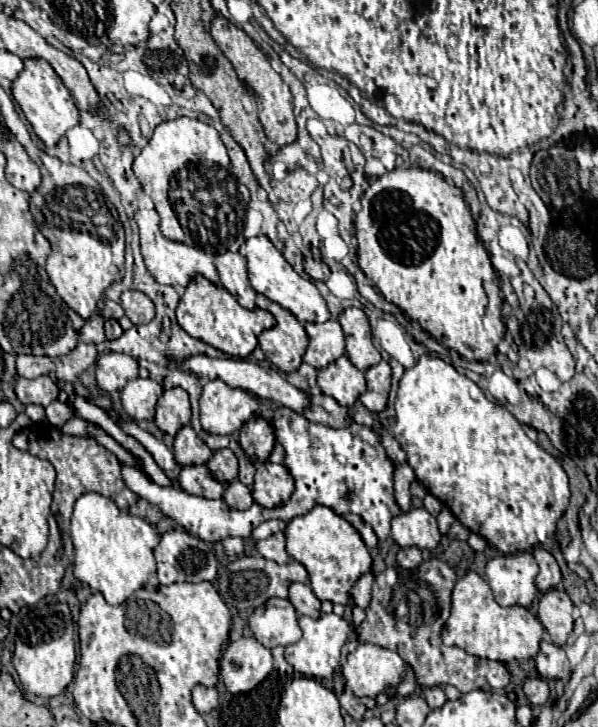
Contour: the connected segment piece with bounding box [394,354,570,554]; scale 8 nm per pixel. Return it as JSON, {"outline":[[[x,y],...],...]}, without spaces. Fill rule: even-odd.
{"outline":[[[424,354],[418,358],[418,362],[408,368],[400,380],[400,386],[398,386],[398,394],[396,394],[396,402],[394,402],[394,408],[396,408],[396,424],[394,424],[394,436],[396,440],[400,442],[402,450],[406,450],[408,454],[408,464],[412,466],[412,470],[416,472],[416,478],[422,482],[422,486],[434,494],[440,502],[444,502],[452,514],[466,526],[470,528],[474,534],[480,534],[484,536],[492,546],[496,546],[502,554],[514,554],[514,552],[522,552],[522,550],[532,550],[536,544],[538,546],[546,546],[548,540],[552,540],[554,532],[556,532],[556,522],[560,520],[560,516],[564,514],[564,508],[568,506],[568,498],[570,498],[570,488],[568,488],[568,476],[564,472],[564,468],[560,466],[560,462],[550,456],[544,448],[540,448],[534,440],[530,440],[526,436],[526,432],[522,430],[522,426],[518,424],[518,420],[500,404],[496,402],[490,402],[484,392],[470,380],[466,378],[464,374],[456,372],[452,364],[446,364],[442,358],[438,356],[430,356],[430,354]]]}

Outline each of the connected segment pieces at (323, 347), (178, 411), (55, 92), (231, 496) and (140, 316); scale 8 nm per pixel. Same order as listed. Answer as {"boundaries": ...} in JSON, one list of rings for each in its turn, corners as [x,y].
{"boundaries":[[[[328,320],[322,324],[306,322],[304,328],[310,336],[310,344],[306,348],[304,362],[308,362],[310,366],[320,370],[344,354],[346,344],[344,344],[340,322],[336,320]]],[[[170,388],[166,390],[158,404],[156,404],[156,426],[174,436],[182,426],[190,422],[190,402],[188,402],[188,392],[184,388]]],[[[26,58],[24,70],[18,74],[18,78],[12,82],[12,96],[22,108],[26,120],[32,124],[34,132],[46,146],[58,144],[58,140],[66,134],[68,128],[76,126],[80,120],[80,112],[76,108],[76,102],[70,94],[70,90],[62,84],[54,68],[42,60],[42,58]]],[[[234,480],[234,482],[228,484],[228,488],[224,492],[224,500],[234,510],[246,510],[246,508],[250,508],[254,504],[250,488],[244,486],[240,480]]],[[[126,290],[120,304],[134,324],[148,324],[154,318],[154,302],[140,290]]]]}

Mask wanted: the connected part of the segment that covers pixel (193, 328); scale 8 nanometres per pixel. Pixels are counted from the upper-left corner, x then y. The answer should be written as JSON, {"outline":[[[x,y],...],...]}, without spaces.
{"outline":[[[196,274],[188,282],[188,286],[178,302],[178,308],[176,308],[176,320],[192,338],[198,338],[230,356],[236,356],[236,358],[250,356],[252,350],[258,346],[258,334],[262,332],[262,328],[268,330],[276,324],[276,320],[272,318],[272,314],[268,310],[242,308],[226,288],[212,284],[202,274]]]}

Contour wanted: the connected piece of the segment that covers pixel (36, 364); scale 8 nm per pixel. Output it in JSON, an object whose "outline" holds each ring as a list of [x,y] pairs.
{"outline":[[[20,354],[16,360],[16,368],[18,368],[18,376],[22,378],[38,378],[50,374],[54,370],[54,362],[48,356]]]}

